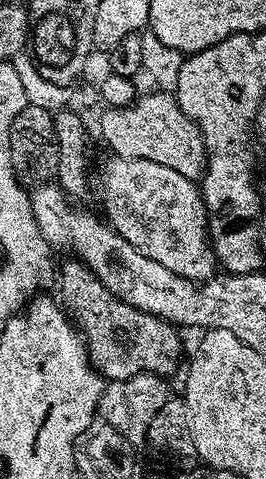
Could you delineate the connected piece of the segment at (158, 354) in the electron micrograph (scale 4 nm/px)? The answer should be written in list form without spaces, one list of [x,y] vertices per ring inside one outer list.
[[[73,258],[63,260],[66,261],[63,264],[61,261],[56,272],[56,288],[58,284],[59,292],[57,295],[60,297],[61,307],[72,317],[82,339],[86,341],[90,363],[103,381],[123,380],[145,372],[151,372],[153,376],[170,378],[182,360],[183,333],[167,320],[161,320],[159,316],[153,316],[144,310],[136,310],[136,306],[128,306],[128,302],[116,298],[104,286],[104,282],[94,278],[94,271],[87,264]]]

